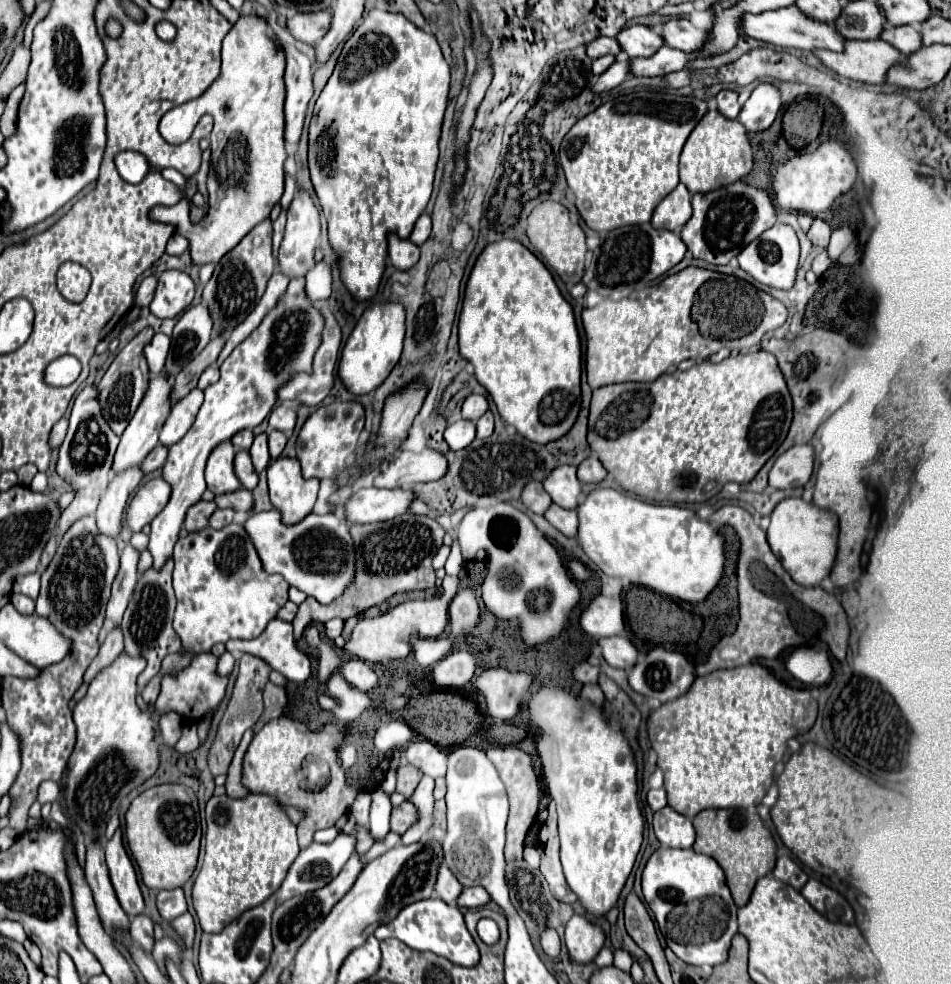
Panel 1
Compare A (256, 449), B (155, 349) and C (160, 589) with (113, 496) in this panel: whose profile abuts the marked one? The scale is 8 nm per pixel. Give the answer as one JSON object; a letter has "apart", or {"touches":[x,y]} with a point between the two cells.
{"A":"apart","B":"apart","C":"apart"}

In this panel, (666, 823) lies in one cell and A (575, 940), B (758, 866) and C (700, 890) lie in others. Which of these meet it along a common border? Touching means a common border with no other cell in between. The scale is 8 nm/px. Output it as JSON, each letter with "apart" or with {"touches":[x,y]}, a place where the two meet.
{"A":"apart","B":{"touches":[695,833]},"C":{"touches":[676,847]}}

